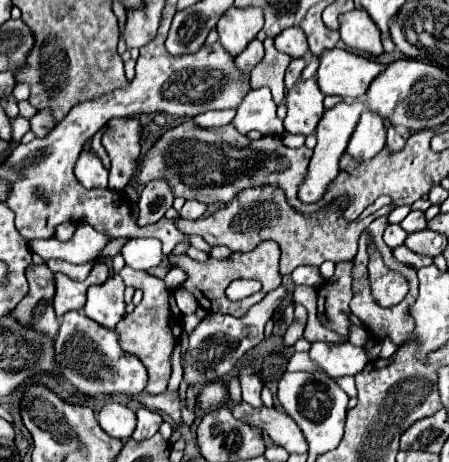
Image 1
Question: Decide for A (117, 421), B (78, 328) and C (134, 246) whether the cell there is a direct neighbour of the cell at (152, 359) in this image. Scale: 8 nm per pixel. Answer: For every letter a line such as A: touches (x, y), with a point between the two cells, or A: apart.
A: apart
B: touches (133, 355)
C: touches (135, 268)

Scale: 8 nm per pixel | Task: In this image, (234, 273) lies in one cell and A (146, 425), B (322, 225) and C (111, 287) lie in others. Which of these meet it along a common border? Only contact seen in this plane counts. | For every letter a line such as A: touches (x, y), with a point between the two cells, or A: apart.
A: apart
B: touches (256, 246)
C: apart

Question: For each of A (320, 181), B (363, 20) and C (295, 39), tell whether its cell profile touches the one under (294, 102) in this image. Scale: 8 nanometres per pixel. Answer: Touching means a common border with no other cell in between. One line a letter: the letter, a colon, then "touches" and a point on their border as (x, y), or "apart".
A: touches (318, 121)
B: apart
C: apart

